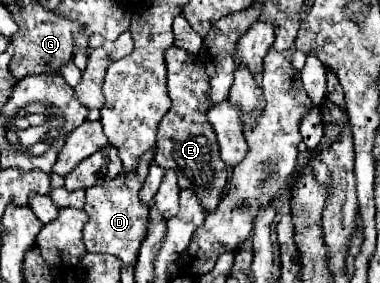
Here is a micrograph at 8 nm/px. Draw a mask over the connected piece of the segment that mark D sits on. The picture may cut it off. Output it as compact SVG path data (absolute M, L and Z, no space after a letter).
M153 150L147 152L141 162L139 168L129 174L129 176L121 176L115 178L111 182L93 186L85 190L85 212L89 214L89 222L83 228L83 242L87 252L105 252L105 254L113 254L119 260L123 260L125 264L133 264L141 246L141 240L145 236L147 230L147 222L149 222L149 206L139 202L139 190L143 186L143 180L147 176L147 170L153 162Z

